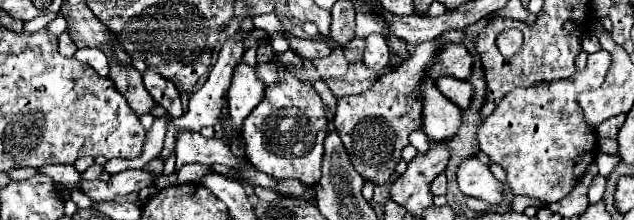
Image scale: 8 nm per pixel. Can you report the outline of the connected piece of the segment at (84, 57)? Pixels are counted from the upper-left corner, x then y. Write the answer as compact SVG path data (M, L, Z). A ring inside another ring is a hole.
M97 47L79 49L79 51L75 53L75 59L81 61L81 63L85 63L85 65L89 65L89 67L93 67L95 73L101 75L101 77L107 77L107 73L109 73L107 57L105 57L105 53L103 53L101 49L97 49Z

